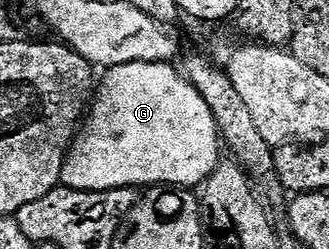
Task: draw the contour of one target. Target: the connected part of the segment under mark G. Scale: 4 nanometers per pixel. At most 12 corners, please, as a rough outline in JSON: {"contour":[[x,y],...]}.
{"contour":[[171,63],[98,84],[61,169],[74,191],[191,189],[221,161]]}

